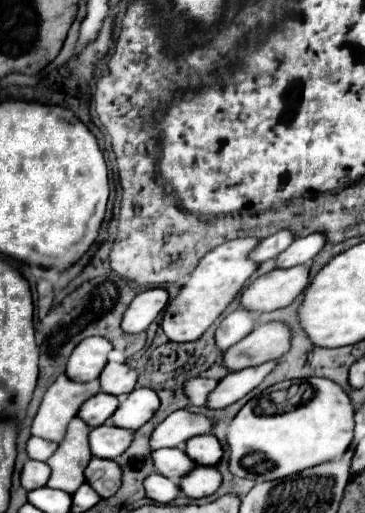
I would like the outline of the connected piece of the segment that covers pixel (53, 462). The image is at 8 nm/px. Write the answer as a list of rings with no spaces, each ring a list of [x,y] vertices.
[[[78,416],[70,422],[66,438],[60,442],[58,450],[48,458],[48,466],[52,468],[48,488],[58,488],[68,494],[76,492],[80,484],[84,484],[84,468],[92,460],[88,432],[92,428],[86,426]]]

